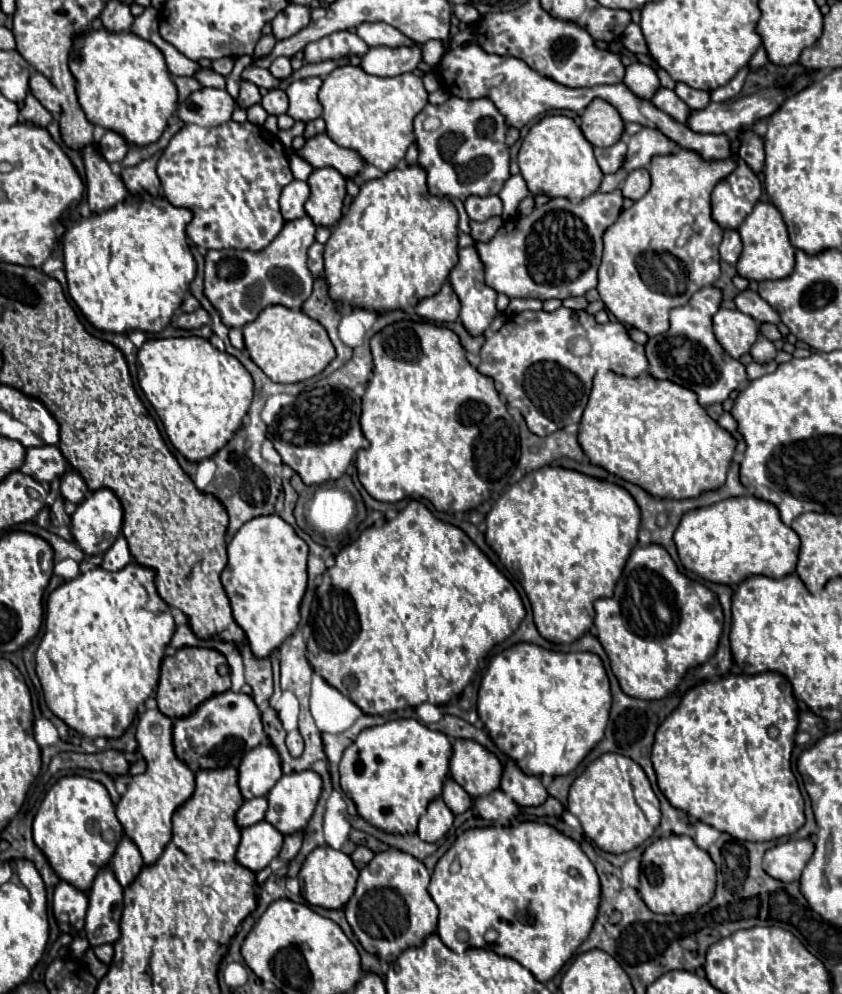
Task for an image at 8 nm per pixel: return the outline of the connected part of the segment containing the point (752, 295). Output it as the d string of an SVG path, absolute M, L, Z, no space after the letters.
M744 290L740 292L736 298L736 308L748 316L752 316L754 320L758 322L772 322L772 324L778 324L780 318L778 314L768 306L768 302L764 302L758 292L752 292L752 290Z

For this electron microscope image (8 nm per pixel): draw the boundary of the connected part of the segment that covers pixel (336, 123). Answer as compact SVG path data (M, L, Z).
M338 66L322 82L318 100L324 108L328 136L344 148L356 150L368 164L374 164L382 172L396 168L408 146L414 142L414 118L428 104L428 92L422 78L412 72L380 78L366 74L362 66Z

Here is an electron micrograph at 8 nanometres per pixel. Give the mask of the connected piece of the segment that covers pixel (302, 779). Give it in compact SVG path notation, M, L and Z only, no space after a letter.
M304 770L304 772L290 772L284 774L274 788L268 792L268 812L266 812L266 820L272 822L272 826L276 826L282 834L294 834L294 832L302 832L316 808L316 802L320 798L322 792L322 778L320 774L316 774L314 770Z

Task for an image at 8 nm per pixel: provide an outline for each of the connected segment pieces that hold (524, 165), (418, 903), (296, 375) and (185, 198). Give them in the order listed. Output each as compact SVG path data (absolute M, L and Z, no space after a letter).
M544 116L530 128L526 138L522 140L518 152L520 174L524 176L528 190L532 194L546 194L550 198L564 196L572 202L578 202L594 194L604 176L600 166L596 166L592 148L594 146L584 138L580 126L570 116Z
M384 850L378 852L368 866L360 870L354 896L344 906L346 920L352 926L360 944L374 956L394 962L408 946L420 946L424 938L436 932L438 906L428 894L430 872L408 852Z
M278 304L264 308L254 322L248 322L244 326L242 334L250 358L262 368L262 372L270 380L280 384L308 380L320 374L336 356L328 332L324 330L324 326L320 326L320 322L308 318L302 310L290 310Z
M226 122L220 126L196 126L184 124L164 148L158 160L158 176L164 188L164 196L174 206L190 208L194 212L192 222L186 226L188 238L206 250L224 250L224 248L238 248L238 250L264 250L276 234L284 226L284 218L278 208L280 194L284 186L288 186L294 176L290 170L290 158L282 142L266 132L262 126L252 122Z

